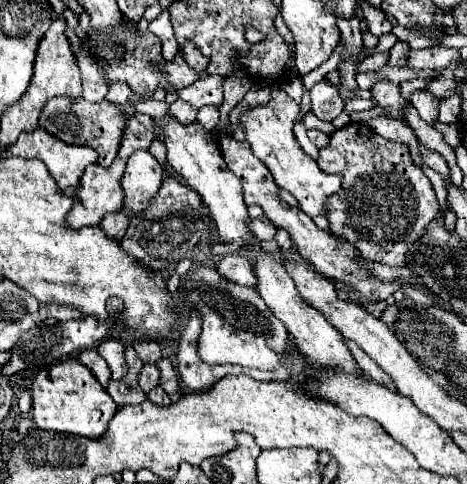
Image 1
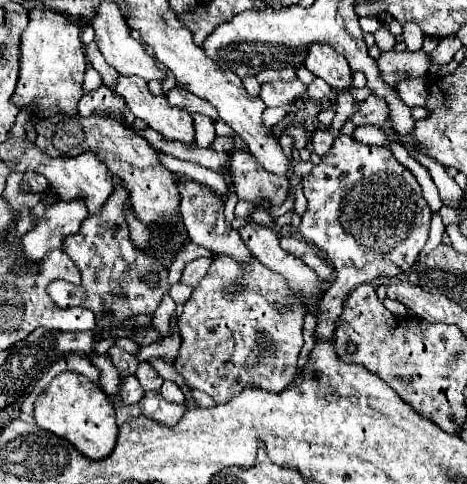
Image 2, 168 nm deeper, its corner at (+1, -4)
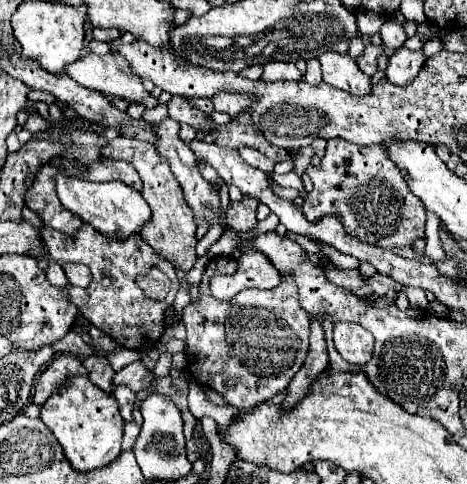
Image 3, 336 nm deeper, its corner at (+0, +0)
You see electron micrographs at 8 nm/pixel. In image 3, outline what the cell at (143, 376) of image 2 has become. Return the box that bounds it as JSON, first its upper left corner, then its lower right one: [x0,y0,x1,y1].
[112,362,154,392]

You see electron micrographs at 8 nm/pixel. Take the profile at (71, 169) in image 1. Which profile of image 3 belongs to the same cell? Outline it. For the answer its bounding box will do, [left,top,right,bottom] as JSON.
[52,158,150,238]

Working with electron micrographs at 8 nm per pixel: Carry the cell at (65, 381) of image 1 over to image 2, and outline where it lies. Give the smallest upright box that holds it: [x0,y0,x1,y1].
[33,371,117,460]

